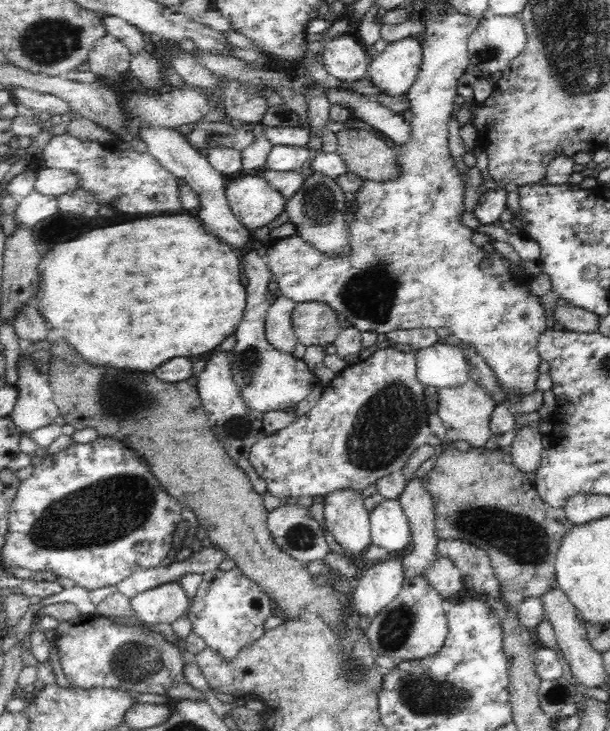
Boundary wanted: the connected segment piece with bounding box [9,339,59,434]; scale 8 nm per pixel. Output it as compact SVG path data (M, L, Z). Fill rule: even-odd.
M19 340L21 354L17 361L19 378L17 381L18 400L9 417L23 433L34 432L48 426L59 416L58 407L52 401L53 391L48 376L40 367L34 367L32 357L24 357L22 352L31 344Z

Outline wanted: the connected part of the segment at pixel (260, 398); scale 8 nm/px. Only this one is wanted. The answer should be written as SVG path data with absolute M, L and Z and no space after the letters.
M252 250L240 258L242 272L248 278L246 312L242 316L242 322L238 326L236 334L236 346L232 349L233 382L240 390L240 398L244 405L260 413L284 412L288 408L297 406L303 401L317 385L320 385L319 376L307 366L302 358L296 358L293 354L283 354L280 349L275 349L268 342L265 332L267 310L272 304L275 295L270 293L270 272L267 260L258 255L257 250Z

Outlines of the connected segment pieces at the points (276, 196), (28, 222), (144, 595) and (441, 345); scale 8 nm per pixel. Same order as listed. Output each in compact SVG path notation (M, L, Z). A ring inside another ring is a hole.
M259 174L231 177L225 195L234 215L250 230L270 224L287 203L283 194Z
M33 190L24 198L18 199L14 216L15 222L20 226L33 228L38 222L57 212L59 208L56 196L44 196Z
M179 580L142 591L131 598L129 604L140 620L150 624L172 624L189 608L188 597Z
M441 341L417 349L416 359L417 378L425 387L448 388L470 380L470 365L463 348Z

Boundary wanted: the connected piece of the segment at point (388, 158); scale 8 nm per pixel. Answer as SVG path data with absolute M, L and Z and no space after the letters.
M344 127L337 136L337 153L348 172L374 181L384 181L399 173L395 147L388 146L388 142L378 138L376 134L363 129Z

